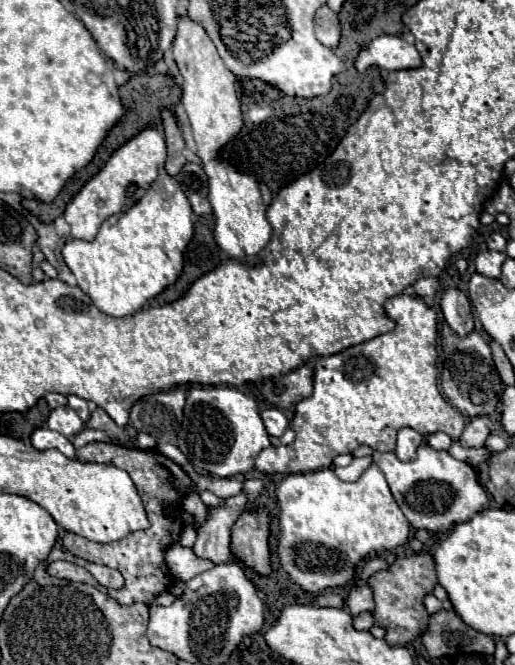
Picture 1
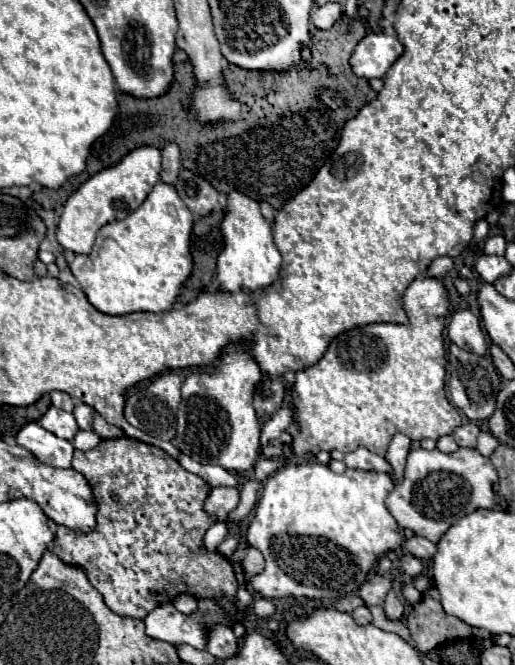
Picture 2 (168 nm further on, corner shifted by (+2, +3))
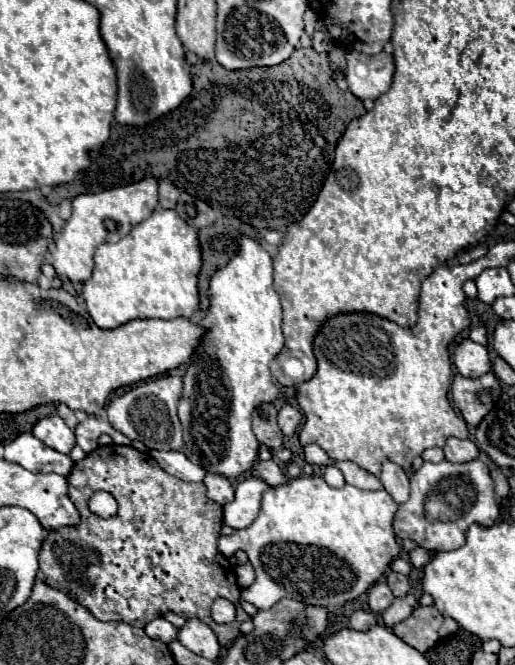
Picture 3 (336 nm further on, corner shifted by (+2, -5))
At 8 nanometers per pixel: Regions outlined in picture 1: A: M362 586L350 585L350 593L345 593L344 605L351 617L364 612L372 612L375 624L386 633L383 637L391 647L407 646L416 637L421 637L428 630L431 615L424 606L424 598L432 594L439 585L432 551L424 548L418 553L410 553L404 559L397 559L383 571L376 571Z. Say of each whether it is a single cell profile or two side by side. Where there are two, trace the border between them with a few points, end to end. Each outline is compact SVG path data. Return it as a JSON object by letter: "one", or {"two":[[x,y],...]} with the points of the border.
{"A":{"two":[[367,584],[366,586],[371,591],[374,604],[372,612]]}}

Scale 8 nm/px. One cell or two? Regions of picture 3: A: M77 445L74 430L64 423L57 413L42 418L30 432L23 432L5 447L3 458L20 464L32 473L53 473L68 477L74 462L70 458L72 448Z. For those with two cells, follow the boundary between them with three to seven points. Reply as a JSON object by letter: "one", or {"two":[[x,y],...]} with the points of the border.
{"A":{"two":[[32,431],[34,435],[48,446],[68,455]]}}

